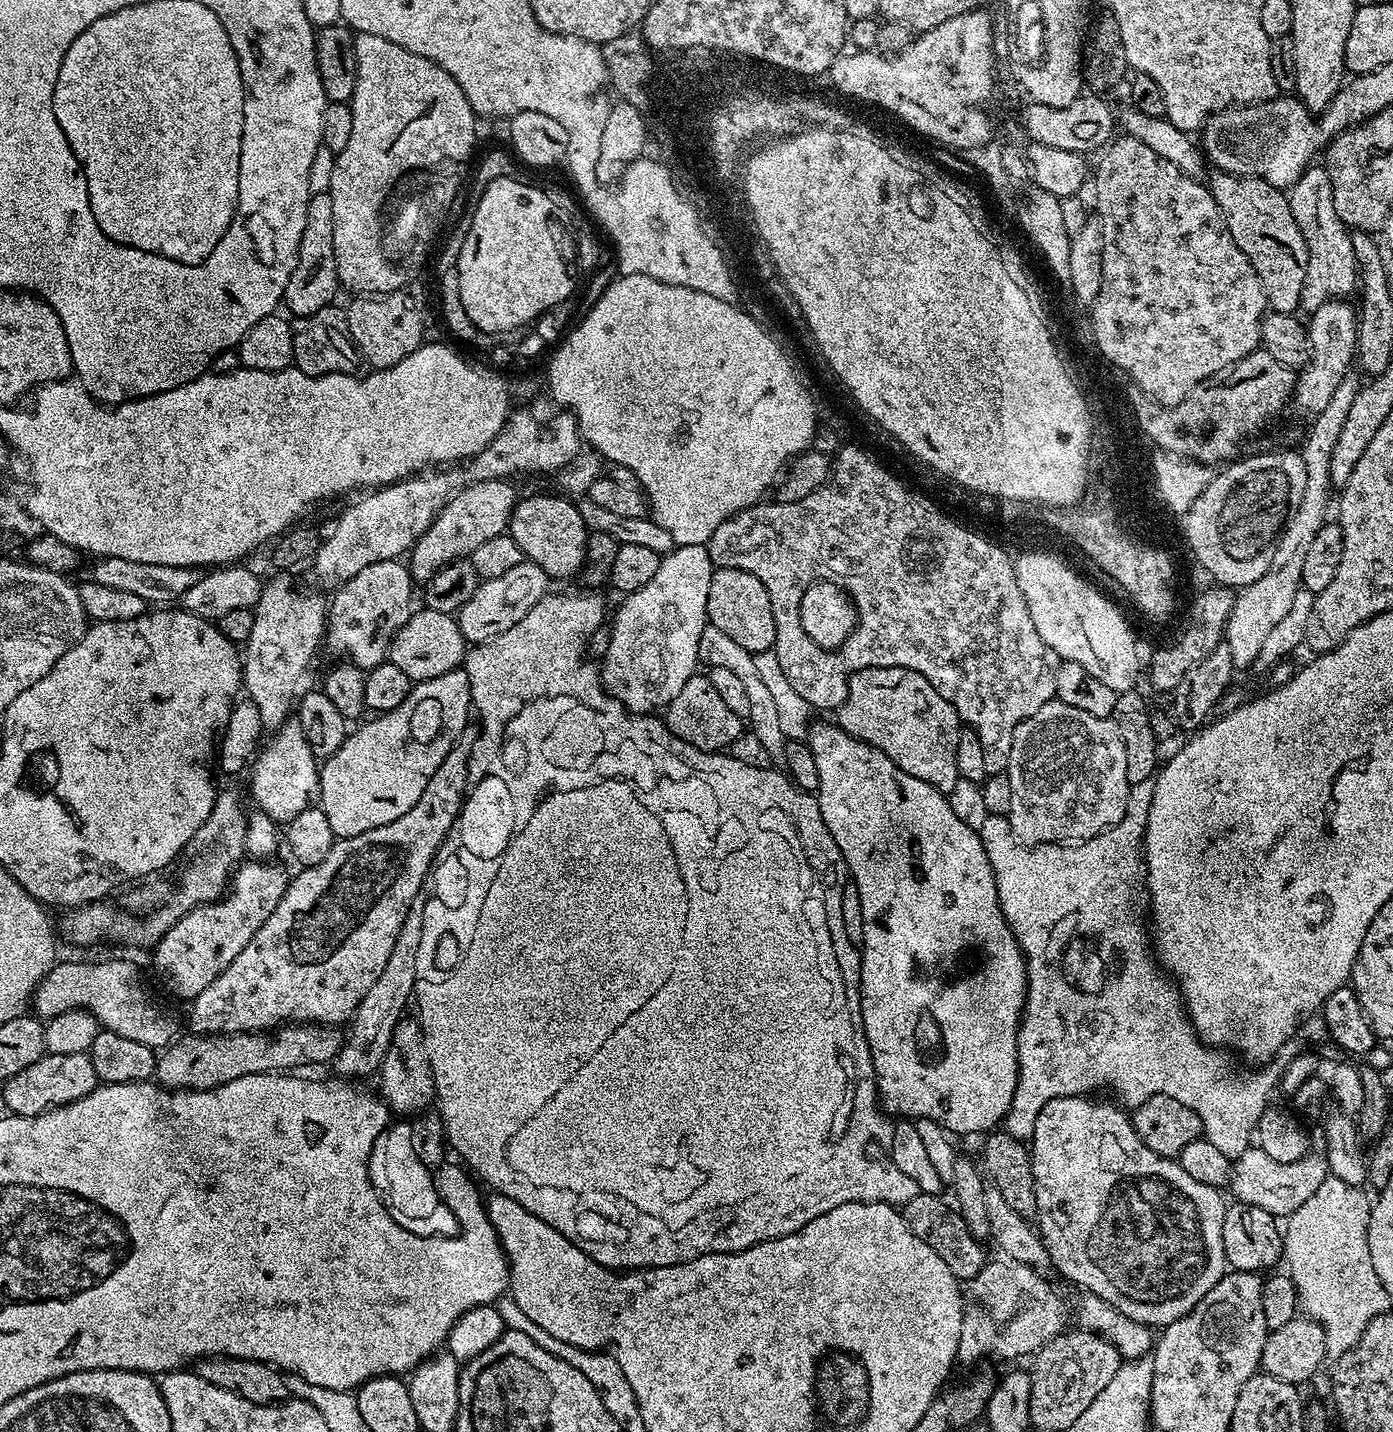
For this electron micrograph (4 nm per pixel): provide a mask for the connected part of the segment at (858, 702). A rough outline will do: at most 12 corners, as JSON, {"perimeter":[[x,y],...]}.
{"perimeter":[[861,668],[841,729],[945,794],[960,716],[922,674]]}

